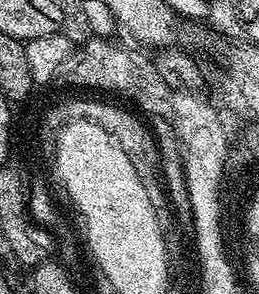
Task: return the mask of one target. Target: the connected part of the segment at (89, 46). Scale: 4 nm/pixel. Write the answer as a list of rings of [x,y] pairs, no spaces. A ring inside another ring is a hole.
[[[93,37],[84,42],[80,50],[85,53],[85,65],[81,65],[81,87],[102,89],[105,93],[118,93],[129,101],[134,101],[149,117],[169,117],[171,111],[171,90],[163,83],[153,66],[154,58],[140,48],[128,49],[125,45],[116,45],[116,40]]]

